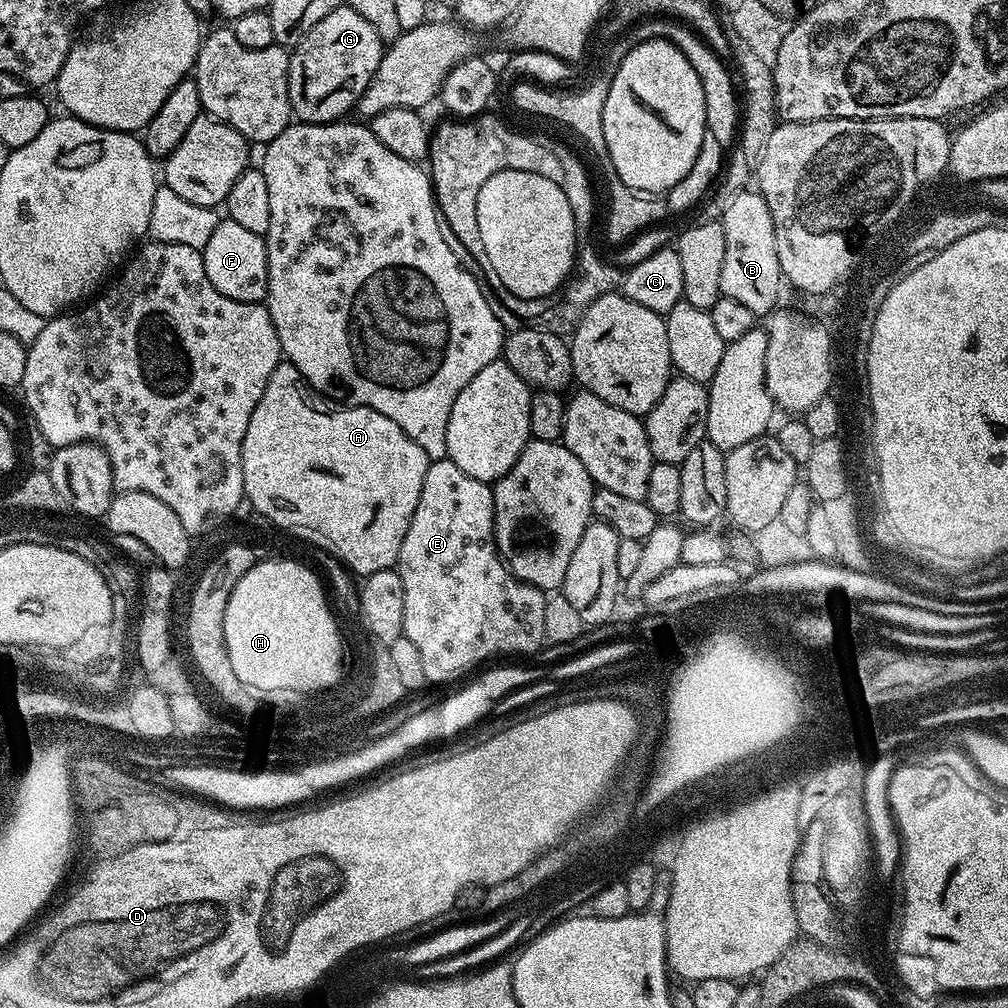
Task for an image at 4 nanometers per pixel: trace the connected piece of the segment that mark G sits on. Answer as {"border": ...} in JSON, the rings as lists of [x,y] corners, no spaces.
{"border":[[[341,6],[330,10],[302,42],[291,49],[288,57],[288,93],[292,110],[297,121],[306,124],[330,124],[340,122],[345,119],[348,111],[355,109],[359,105],[361,98],[364,97],[364,91],[370,86],[374,74],[380,65],[380,59],[384,56],[385,41],[378,38],[374,26],[362,18],[354,10],[347,6]]]}

